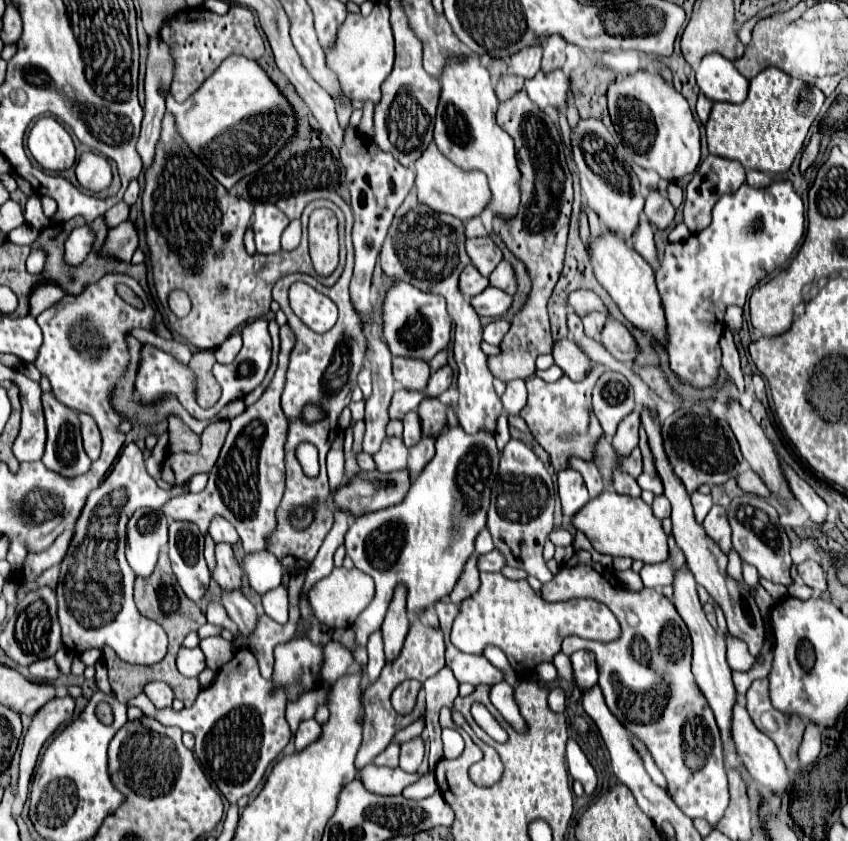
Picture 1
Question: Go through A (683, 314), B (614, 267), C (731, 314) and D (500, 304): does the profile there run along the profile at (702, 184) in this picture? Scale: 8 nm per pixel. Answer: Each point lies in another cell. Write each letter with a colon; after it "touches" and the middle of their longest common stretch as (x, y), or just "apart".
A: touches (713, 207)
B: apart
C: apart
D: apart

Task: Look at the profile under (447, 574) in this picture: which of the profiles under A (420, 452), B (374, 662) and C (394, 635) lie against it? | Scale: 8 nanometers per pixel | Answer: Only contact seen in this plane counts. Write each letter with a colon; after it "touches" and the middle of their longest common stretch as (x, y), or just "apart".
A: touches (429, 461)
B: touches (371, 635)
C: touches (391, 601)

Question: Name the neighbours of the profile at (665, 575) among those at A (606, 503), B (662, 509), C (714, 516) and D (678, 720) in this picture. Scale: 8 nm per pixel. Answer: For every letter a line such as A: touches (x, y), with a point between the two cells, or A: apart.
A: touches (659, 562)
B: apart
C: apart
D: touches (653, 588)

